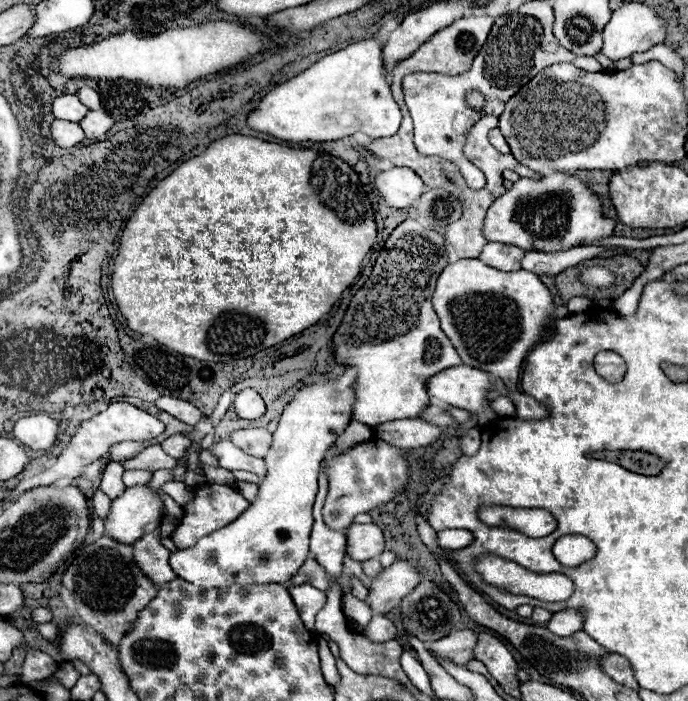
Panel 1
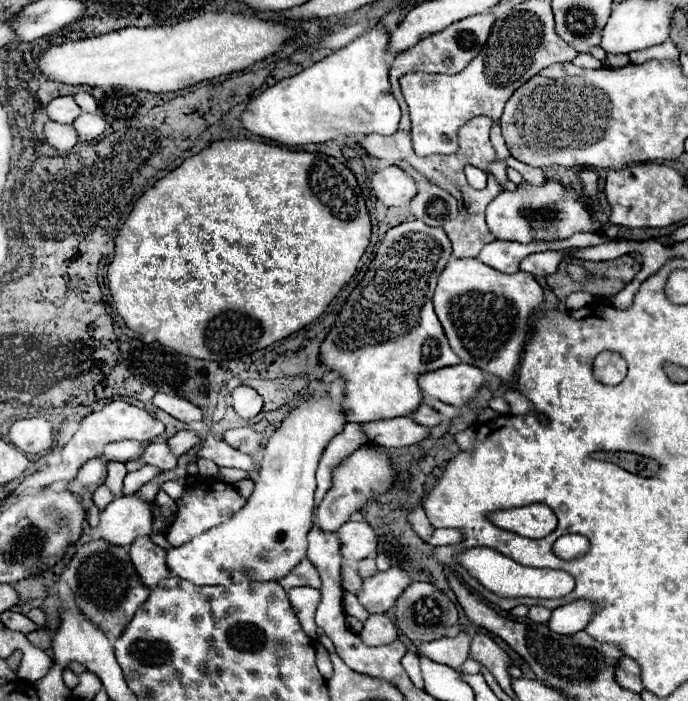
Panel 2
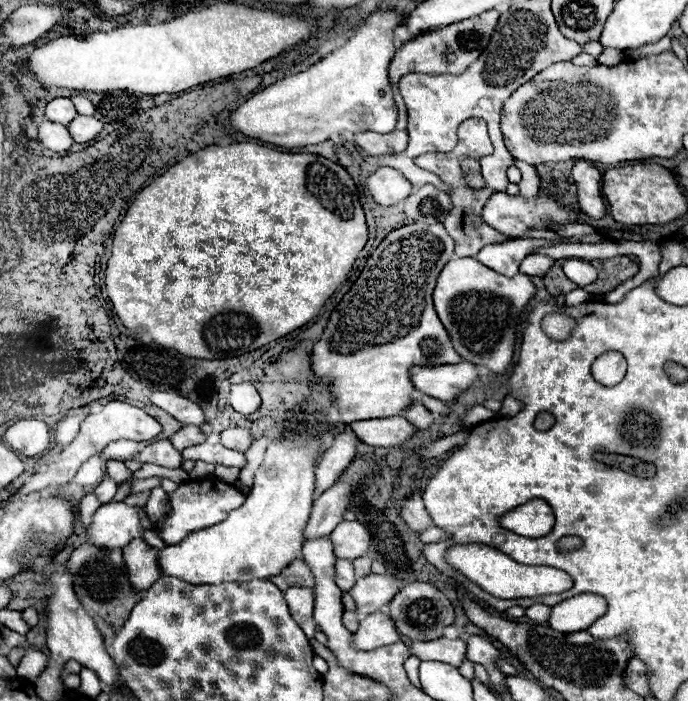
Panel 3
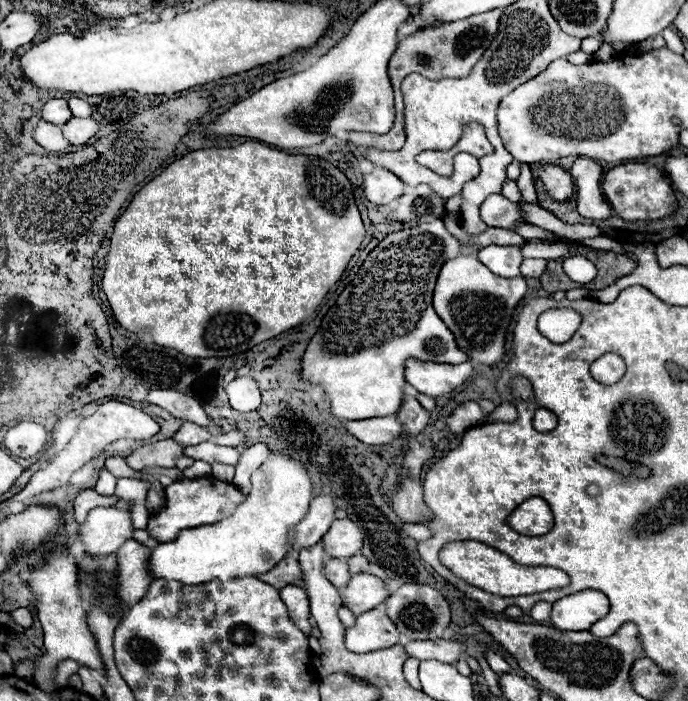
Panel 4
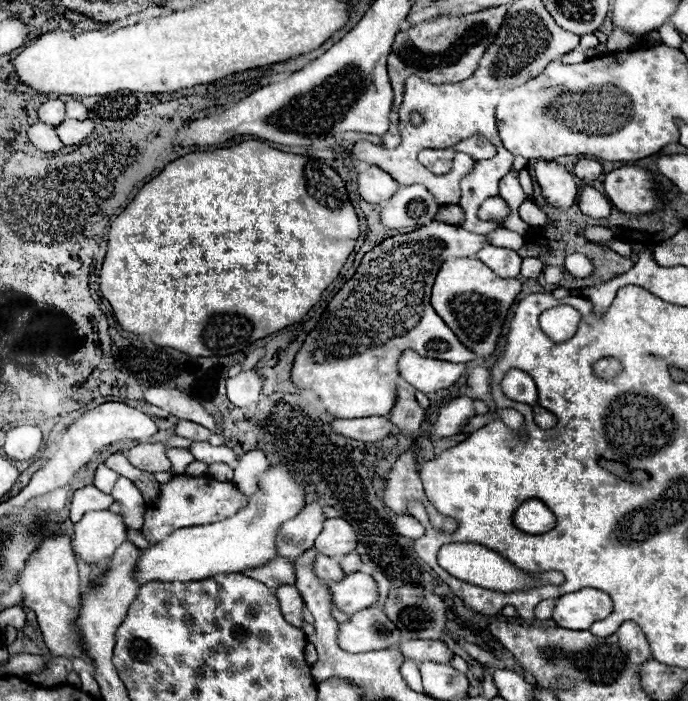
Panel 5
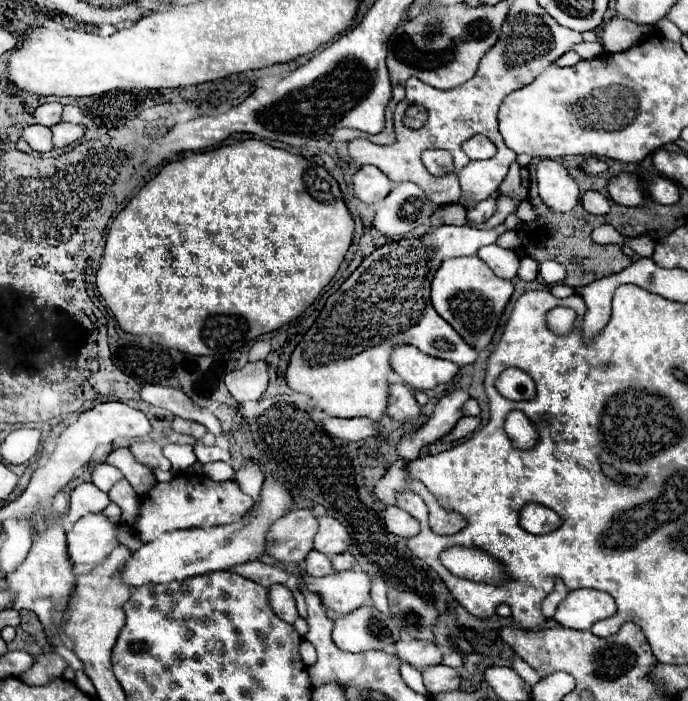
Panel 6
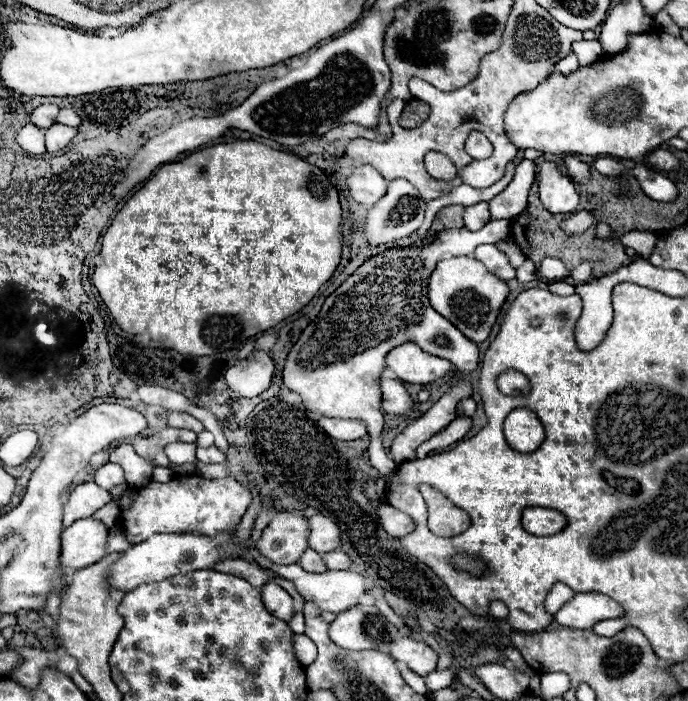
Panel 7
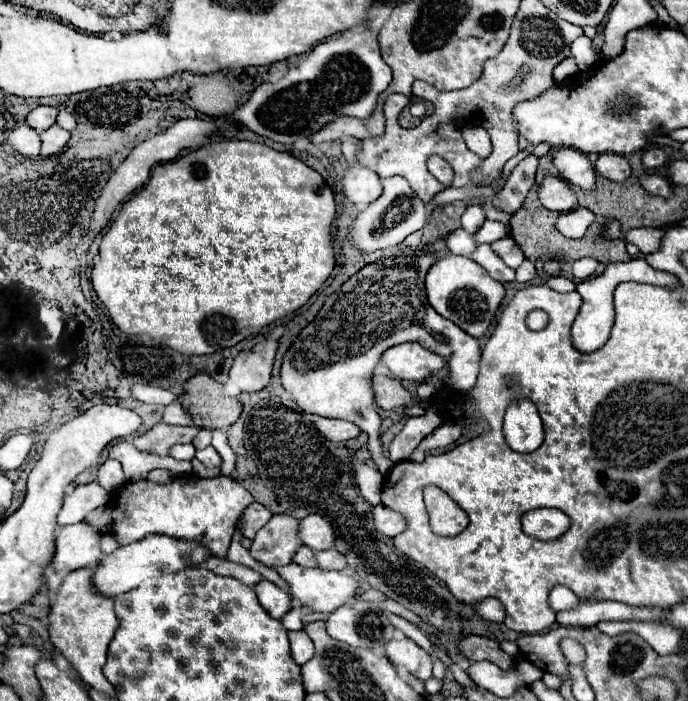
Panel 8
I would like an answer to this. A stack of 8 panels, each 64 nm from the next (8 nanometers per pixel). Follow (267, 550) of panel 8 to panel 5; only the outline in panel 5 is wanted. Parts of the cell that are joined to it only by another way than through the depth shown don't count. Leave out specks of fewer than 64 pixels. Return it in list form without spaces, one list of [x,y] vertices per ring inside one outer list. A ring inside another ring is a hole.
[[[314,502],[308,504],[294,520],[282,524],[278,536],[278,556],[294,560],[308,548],[312,548],[316,536],[322,532],[324,520],[328,520],[324,506],[320,502]]]

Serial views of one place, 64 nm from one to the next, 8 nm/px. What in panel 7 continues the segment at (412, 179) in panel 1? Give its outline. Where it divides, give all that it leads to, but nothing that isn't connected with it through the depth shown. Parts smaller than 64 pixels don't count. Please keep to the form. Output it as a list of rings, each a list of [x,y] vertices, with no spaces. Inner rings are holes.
[[[358,166],[348,178],[348,190],[352,198],[364,206],[376,204],[388,190],[388,180],[380,176],[380,172],[372,166]]]

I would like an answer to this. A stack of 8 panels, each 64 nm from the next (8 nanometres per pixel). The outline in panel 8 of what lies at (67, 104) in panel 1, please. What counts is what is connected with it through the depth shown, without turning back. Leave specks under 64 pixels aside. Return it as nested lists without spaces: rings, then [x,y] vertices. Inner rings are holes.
[[[38,106],[38,108],[34,108],[34,110],[28,114],[26,122],[28,122],[28,126],[32,126],[34,130],[42,132],[44,128],[48,128],[48,126],[52,126],[52,124],[56,122],[56,114],[58,114],[58,110],[52,108],[52,106]]]

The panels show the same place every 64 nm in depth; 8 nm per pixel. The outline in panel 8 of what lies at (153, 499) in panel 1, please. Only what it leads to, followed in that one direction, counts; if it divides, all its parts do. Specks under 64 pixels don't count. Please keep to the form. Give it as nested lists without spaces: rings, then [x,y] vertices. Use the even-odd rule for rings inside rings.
[[[88,522],[62,526],[56,530],[56,556],[52,560],[54,572],[74,572],[92,566],[100,560],[102,532]]]

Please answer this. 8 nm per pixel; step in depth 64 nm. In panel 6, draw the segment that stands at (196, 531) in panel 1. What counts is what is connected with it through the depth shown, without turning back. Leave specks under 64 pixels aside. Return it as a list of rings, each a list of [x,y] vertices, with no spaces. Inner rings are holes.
[[[180,476],[170,482],[158,482],[150,494],[142,496],[140,514],[134,524],[134,530],[142,542],[148,542],[172,530],[230,524],[232,520],[238,520],[242,514],[246,514],[252,504],[254,500],[244,494],[234,480],[214,482],[206,476]]]

